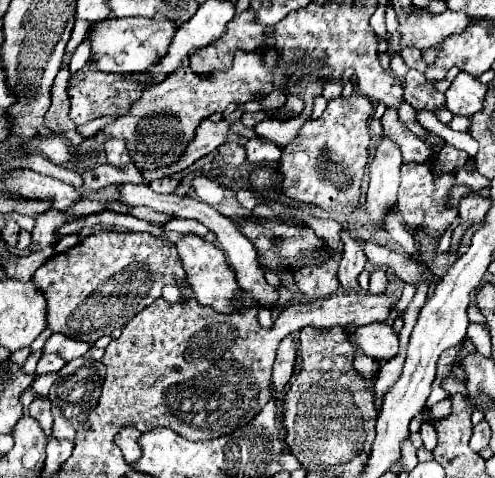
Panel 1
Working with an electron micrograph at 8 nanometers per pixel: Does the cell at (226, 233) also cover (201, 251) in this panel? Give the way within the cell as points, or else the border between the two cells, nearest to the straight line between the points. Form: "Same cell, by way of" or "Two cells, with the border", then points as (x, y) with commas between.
Two cells, with the border (216, 244), (217, 247), (224, 251), (229, 267), (232, 267), (241, 289)

